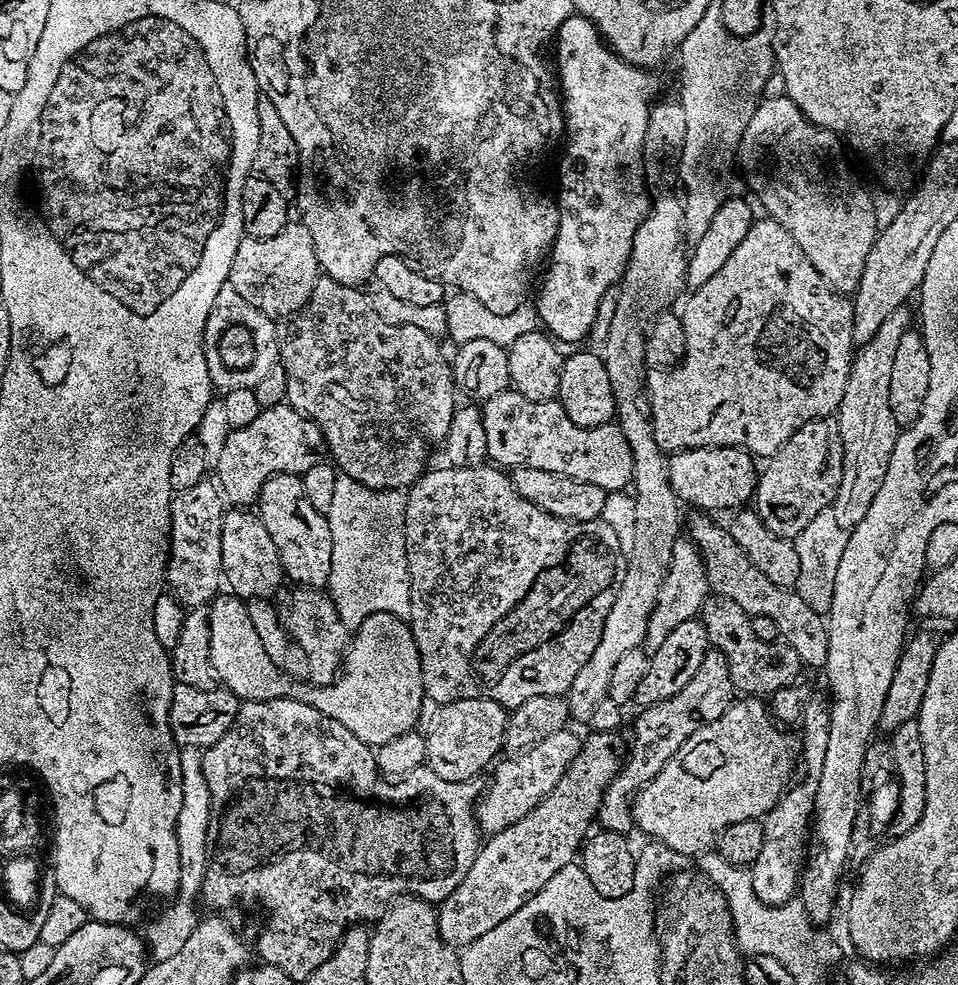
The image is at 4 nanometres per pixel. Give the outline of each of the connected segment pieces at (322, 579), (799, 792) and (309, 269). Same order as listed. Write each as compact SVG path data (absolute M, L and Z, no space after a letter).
M274 472L267 477L268 481L265 479L259 485L258 515L262 526L266 526L274 546L278 546L284 575L302 588L327 589L332 569L332 539L328 517L325 513L314 510L314 506L310 506L306 490L302 490L302 482L297 473Z
M812 775L806 777L801 784L793 783L780 801L768 811L768 815L763 817L762 854L758 854L750 871L754 894L758 894L764 905L784 904L791 896L793 899L797 895L802 869L806 863L806 849L810 843L810 829L814 824L816 781L817 777Z
M290 222L274 238L254 238L245 235L234 250L234 262L230 262L227 287L238 290L250 306L262 310L273 318L295 317L303 312L316 280L322 275L320 263L303 222Z

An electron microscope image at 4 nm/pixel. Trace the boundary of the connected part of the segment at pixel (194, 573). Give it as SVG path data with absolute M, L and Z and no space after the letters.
M199 480L190 486L190 490L182 490L172 497L172 535L166 584L171 595L188 610L210 605L222 588L222 518L226 511L226 497L219 483L212 481L211 484L210 480Z

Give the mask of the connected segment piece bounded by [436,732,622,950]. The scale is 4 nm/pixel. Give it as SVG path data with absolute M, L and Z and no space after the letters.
M592 732L583 737L580 752L570 762L566 774L558 778L558 782L544 797L537 799L532 804L532 812L526 814L514 826L510 826L501 832L493 832L481 843L480 851L476 853L474 862L462 878L462 882L445 900L439 901L436 913L436 925L440 931L440 937L445 944L453 949L462 950L470 942L482 938L486 930L494 930L498 922L510 918L515 912L529 900L536 896L554 878L554 874L562 871L567 864L577 859L578 853L589 835L592 827L592 819L597 819L601 811L604 791L612 783L621 766L622 748L616 745L617 737L611 732Z

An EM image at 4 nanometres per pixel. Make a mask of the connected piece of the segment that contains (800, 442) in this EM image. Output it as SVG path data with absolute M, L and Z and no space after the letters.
M821 418L803 424L765 464L768 465L765 468L763 465L756 484L754 510L762 518L766 530L795 538L836 501L844 465L839 423L832 418Z

